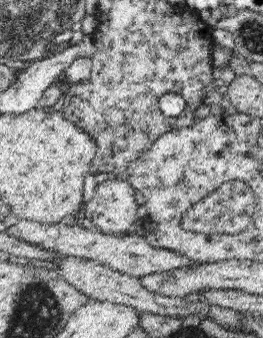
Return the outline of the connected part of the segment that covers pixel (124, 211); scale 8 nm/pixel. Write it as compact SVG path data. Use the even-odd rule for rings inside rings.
M125 179L105 180L93 188L93 197L83 203L80 214L104 234L132 233L138 207L133 193L134 187Z

